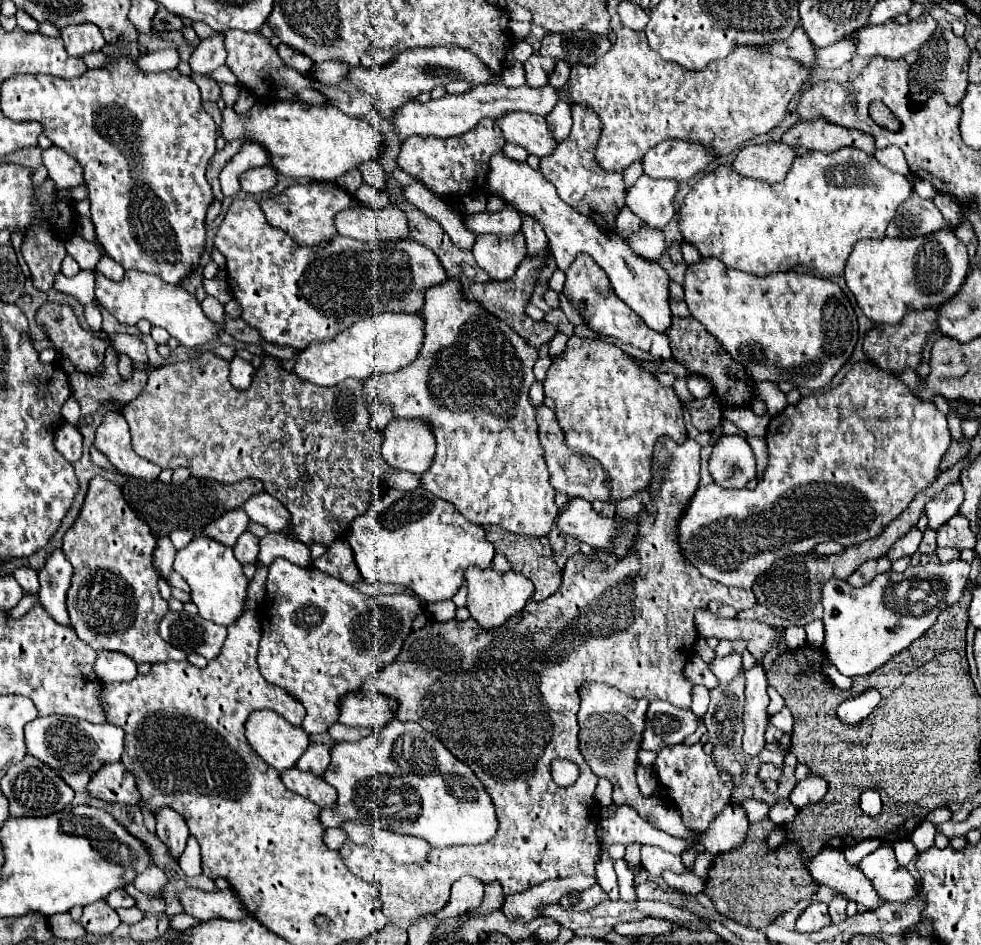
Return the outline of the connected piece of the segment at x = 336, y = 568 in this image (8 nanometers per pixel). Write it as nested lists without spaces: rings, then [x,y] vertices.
[[[335,539],[325,555],[321,555],[319,559],[313,561],[313,565],[323,571],[323,573],[329,573],[337,579],[343,579],[345,583],[357,583],[361,579],[361,573],[357,571],[357,565],[353,563],[353,555],[351,555],[351,547],[347,543],[347,539]]]

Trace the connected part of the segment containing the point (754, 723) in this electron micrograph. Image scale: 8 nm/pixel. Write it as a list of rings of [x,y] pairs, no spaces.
[[[757,663],[755,667],[745,671],[747,687],[745,687],[745,713],[743,713],[743,749],[747,755],[757,755],[765,747],[765,729],[769,725],[769,695],[767,695],[767,677],[763,665]]]

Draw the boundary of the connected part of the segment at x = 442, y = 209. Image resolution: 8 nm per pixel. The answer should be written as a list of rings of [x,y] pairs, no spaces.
[[[415,183],[415,185],[405,187],[405,195],[419,211],[423,211],[431,219],[435,219],[449,233],[449,237],[455,241],[455,245],[459,245],[461,249],[471,249],[471,245],[475,241],[475,235],[465,231],[465,227],[457,219],[455,211],[451,211],[445,205],[445,201],[439,199],[431,189],[427,189],[421,183]]]

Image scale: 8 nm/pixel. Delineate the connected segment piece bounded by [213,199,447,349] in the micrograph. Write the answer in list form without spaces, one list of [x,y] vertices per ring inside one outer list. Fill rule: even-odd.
[[[237,199],[231,203],[223,223],[219,225],[217,229],[217,235],[215,235],[215,249],[219,249],[225,257],[225,267],[227,267],[227,281],[229,281],[229,287],[231,287],[231,293],[233,293],[233,299],[239,303],[239,307],[243,309],[241,313],[241,319],[251,325],[253,329],[257,329],[265,341],[269,343],[277,343],[277,345],[289,345],[289,347],[295,347],[295,349],[303,349],[303,347],[309,347],[313,341],[329,341],[333,339],[337,333],[345,331],[347,327],[351,327],[355,321],[359,319],[367,319],[367,317],[373,317],[373,315],[379,315],[379,313],[385,313],[385,311],[407,311],[407,313],[417,313],[421,311],[423,307],[423,299],[425,299],[425,291],[431,287],[431,285],[439,285],[447,279],[445,275],[445,269],[441,267],[439,259],[435,257],[435,253],[415,241],[395,241],[395,243],[361,243],[361,241],[355,241],[355,239],[347,239],[347,237],[335,237],[333,241],[329,243],[321,243],[317,247],[299,247],[291,237],[287,237],[283,231],[277,231],[273,227],[269,227],[259,203],[255,199]],[[295,271],[303,271],[303,275],[299,275],[299,289],[293,289],[293,273]]]

